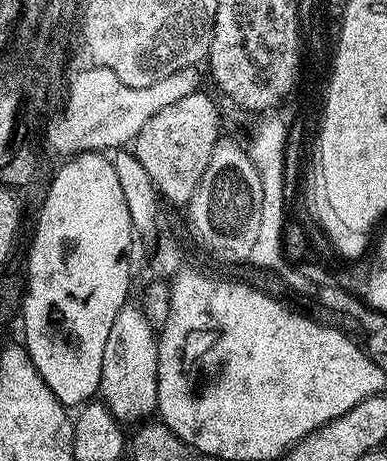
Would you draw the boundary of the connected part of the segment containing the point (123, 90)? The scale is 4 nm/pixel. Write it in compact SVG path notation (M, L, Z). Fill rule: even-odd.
M90 66L89 79L77 75L69 83L69 96L63 99L60 118L69 119L69 143L57 143L53 151L61 157L72 157L86 153L105 153L108 147L121 149L132 144L139 129L159 113L159 109L180 101L182 97L191 97L201 86L200 70L197 67L185 67L181 71L155 81L155 85L132 87L123 85L115 73L106 67ZM89 107L89 111L87 110Z

